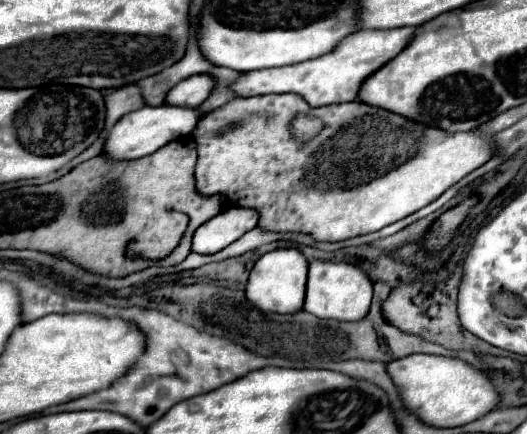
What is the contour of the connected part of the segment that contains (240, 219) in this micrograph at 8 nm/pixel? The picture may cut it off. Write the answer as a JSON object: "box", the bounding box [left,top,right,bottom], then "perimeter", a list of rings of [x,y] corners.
{"box":[193,207,259,255],"perimeter":[[[227,207],[207,223],[203,223],[193,235],[193,251],[201,255],[211,255],[233,241],[237,241],[243,233],[255,229],[259,223],[257,209],[245,207]]]}

